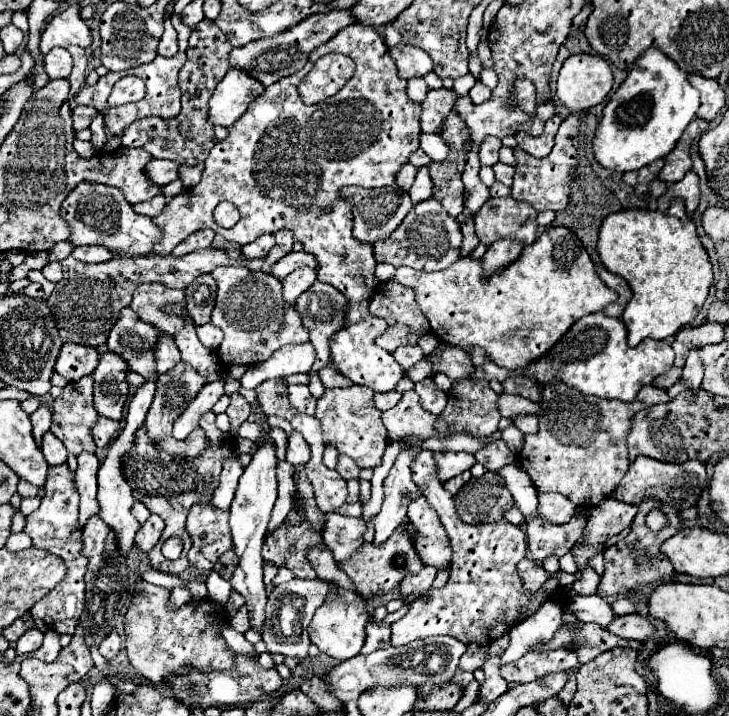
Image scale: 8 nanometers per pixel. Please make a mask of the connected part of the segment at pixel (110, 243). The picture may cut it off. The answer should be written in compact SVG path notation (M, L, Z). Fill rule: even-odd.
M83 181L77 185L61 205L61 215L69 221L73 245L103 245L117 257L147 257L161 241L161 229L147 215L139 215L125 201L117 187Z

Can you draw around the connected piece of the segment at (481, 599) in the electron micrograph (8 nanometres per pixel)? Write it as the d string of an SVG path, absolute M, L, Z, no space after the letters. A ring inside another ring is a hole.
M419 451L413 461L413 481L421 487L429 505L437 511L451 547L451 577L441 591L429 591L427 597L413 601L407 615L391 625L391 645L401 647L409 641L423 639L429 635L451 635L477 647L487 647L491 641L503 637L515 623L527 617L525 605L535 597L523 587L523 579L517 573L517 563L525 557L526 534L507 519L499 523L469 525L463 523L455 511L453 499L447 499L447 491L441 481L433 477L433 453Z

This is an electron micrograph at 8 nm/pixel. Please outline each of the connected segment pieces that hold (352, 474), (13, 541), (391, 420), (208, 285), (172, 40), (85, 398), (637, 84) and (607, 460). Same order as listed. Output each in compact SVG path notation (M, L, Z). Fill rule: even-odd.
M339 455L339 463L337 463L337 471L341 473L343 479L359 479L359 473L361 469L357 467L357 463L345 455Z
M21 531L21 533L11 533L11 537L7 539L7 549L9 551L21 551L21 549L27 549L31 547L31 537Z
M411 389L411 391L405 391L401 401L393 409L385 411L381 419L391 441L397 441L407 435L429 439L429 437L437 437L435 423L441 421L441 415L433 415L425 411L419 405L417 393Z
M199 275L197 279L193 279L193 283L185 289L187 293L187 311L189 317L193 319L195 325L203 325L209 323L213 305L215 305L215 281L211 275Z
M171 1L164 11L164 33L159 41L159 47L157 47L157 55L163 55L163 57L173 57L178 52L178 39L177 31L171 25L171 15L173 15L173 5L175 1Z
M87 375L75 383L69 383L61 397L57 397L53 401L53 425L51 425L51 431L63 441L63 445L67 447L67 451L71 455L77 455L77 453L83 453L83 451L95 451L95 441L93 441L93 435L91 435L91 429L93 425L97 423L99 415L93 407L93 377Z
M645 49L631 65L629 75L609 99L593 139L595 159L613 171L625 173L665 157L699 109L699 93L677 63L661 49Z
M541 385L543 399L541 399L541 409L543 413L539 415L539 433L535 435L525 435L525 445L519 451L519 467L527 471L531 477L533 485L537 491L559 491L565 495L571 503L577 507L595 507L601 503L605 497L609 497L623 475L629 469L627 461L627 435L633 425L633 417L637 411L641 411L645 405L657 405L657 403L667 403L671 401L665 389L659 389L655 385L643 387L633 403L623 403L615 399L599 399L599 397L585 397L583 393L577 393L577 389L569 389L567 385ZM561 439L589 439L587 445L575 445L575 443L563 443Z

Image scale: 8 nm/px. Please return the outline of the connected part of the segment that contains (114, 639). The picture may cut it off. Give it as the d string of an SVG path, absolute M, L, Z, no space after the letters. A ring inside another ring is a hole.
M111 631L111 633L99 643L99 651L101 651L101 655L103 655L105 659L115 657L115 655L119 653L119 649L121 649L121 637L117 635L117 631Z

